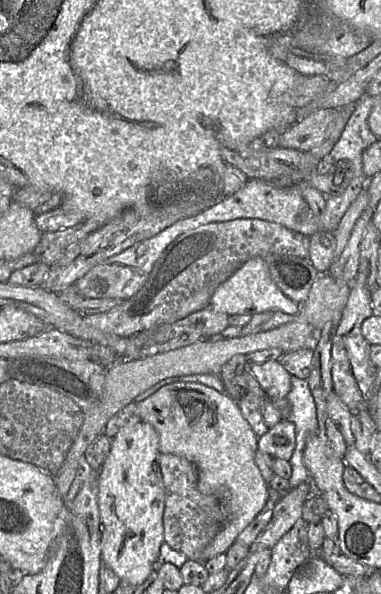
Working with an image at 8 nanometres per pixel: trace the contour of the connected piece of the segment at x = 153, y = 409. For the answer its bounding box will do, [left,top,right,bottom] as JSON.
[131,382,269,562]

